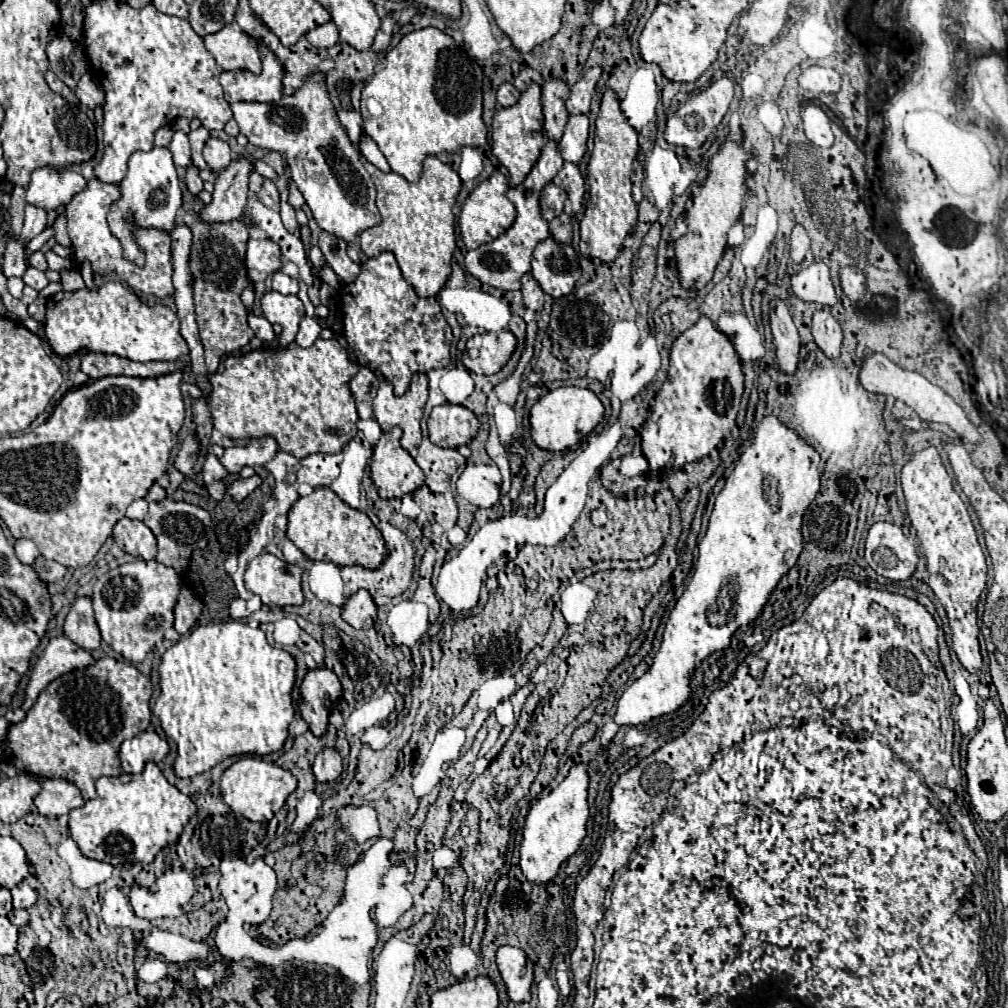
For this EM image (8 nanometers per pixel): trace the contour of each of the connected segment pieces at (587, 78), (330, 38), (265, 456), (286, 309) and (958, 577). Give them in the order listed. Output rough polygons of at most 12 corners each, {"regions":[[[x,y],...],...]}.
{"regions":[[[592,66],[572,86],[570,114],[590,112],[590,98],[602,76]],[[334,22],[310,30],[308,42],[320,50],[338,42]],[[271,437],[250,438],[248,446],[224,450],[222,464],[238,474],[264,466],[278,452]],[[266,292],[262,312],[284,330],[263,348],[288,346],[304,306],[298,296]],[[934,446],[900,474],[952,648],[982,666],[986,558]]]}

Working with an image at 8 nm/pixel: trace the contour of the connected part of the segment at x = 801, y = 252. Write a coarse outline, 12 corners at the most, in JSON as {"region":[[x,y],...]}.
{"region":[[800,224],[792,230],[792,262],[800,264],[810,250],[810,236]]}

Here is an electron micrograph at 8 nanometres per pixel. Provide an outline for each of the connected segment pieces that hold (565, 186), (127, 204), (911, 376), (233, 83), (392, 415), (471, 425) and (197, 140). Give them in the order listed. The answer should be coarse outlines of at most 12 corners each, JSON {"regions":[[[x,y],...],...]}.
{"regions":[[[566,162],[552,180],[568,192],[564,212],[582,208],[586,184],[576,164]],[[170,150],[134,152],[108,224],[144,266],[134,226],[174,228],[182,206]],[[884,354],[864,360],[860,382],[892,396],[922,420],[948,424],[982,444],[958,402]],[[254,42],[262,72],[222,72],[228,102],[282,98],[282,60]],[[412,376],[410,390],[396,396],[382,382],[374,418],[384,432],[402,428],[410,450],[422,440],[420,420],[428,400],[428,378]],[[436,406],[430,440],[442,448],[470,444],[478,418],[466,406]],[[204,126],[188,134],[192,144],[192,164],[208,168],[202,158],[204,142],[210,138]]]}

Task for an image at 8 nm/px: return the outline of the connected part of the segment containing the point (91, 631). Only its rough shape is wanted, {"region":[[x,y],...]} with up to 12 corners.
{"region":[[76,598],[64,636],[84,650],[100,648],[92,600]]}

